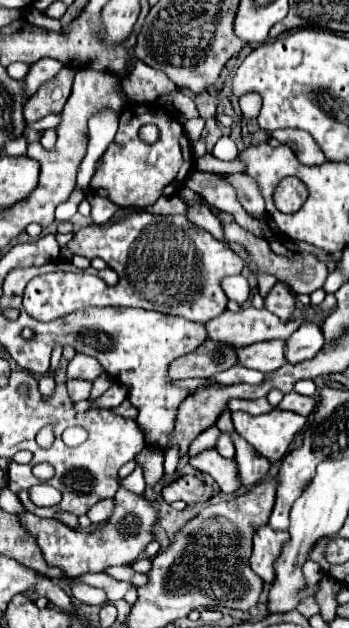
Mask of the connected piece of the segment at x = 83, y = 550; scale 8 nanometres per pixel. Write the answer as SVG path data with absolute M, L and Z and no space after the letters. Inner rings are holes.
M120 487L120 491L116 493L114 499L116 499L116 509L114 509L112 517L96 533L76 531L76 529L70 529L68 525L64 525L62 521L42 519L32 513L18 515L18 521L36 539L36 543L44 555L44 561L50 567L58 567L60 571L64 571L66 577L78 577L84 573L102 573L110 565L132 563L144 551L144 547L150 541L154 541L152 529L158 521L158 511L144 495L134 495Z

